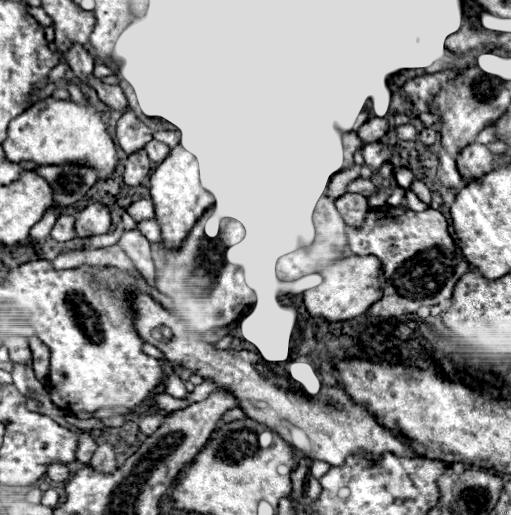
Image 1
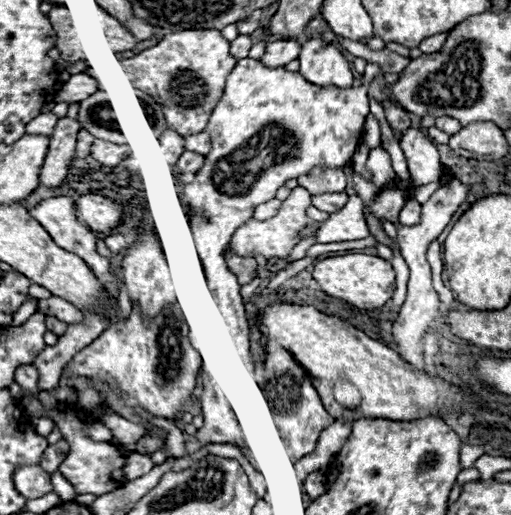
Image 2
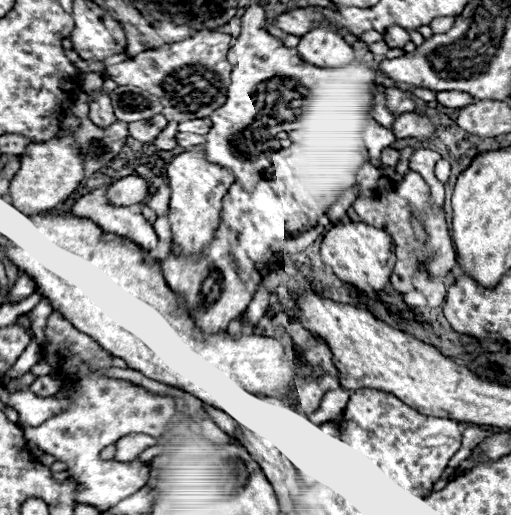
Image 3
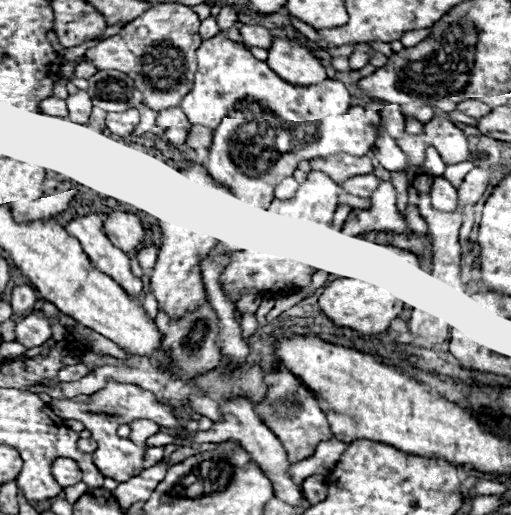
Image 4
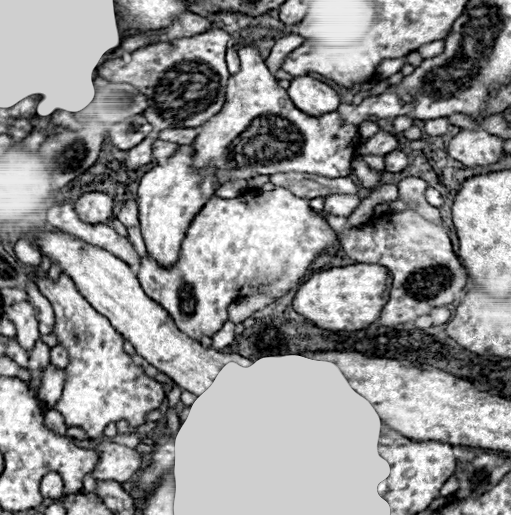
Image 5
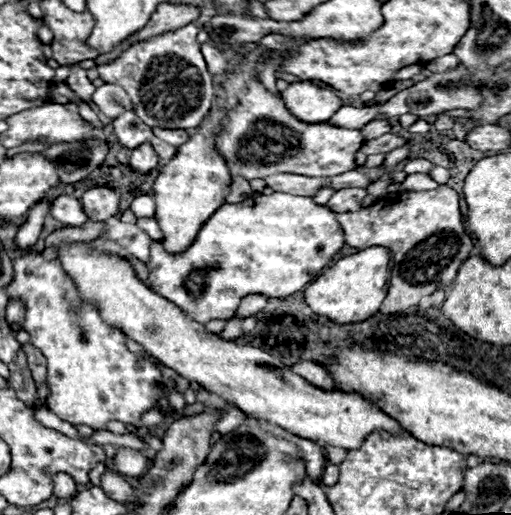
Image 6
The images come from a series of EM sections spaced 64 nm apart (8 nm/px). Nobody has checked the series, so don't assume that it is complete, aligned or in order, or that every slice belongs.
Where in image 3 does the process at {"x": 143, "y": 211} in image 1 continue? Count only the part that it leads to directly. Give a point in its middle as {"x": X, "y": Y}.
{"x": 160, "y": 202}

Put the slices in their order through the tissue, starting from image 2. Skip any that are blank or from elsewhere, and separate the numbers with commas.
2, 4, 3, 5, 6, 1

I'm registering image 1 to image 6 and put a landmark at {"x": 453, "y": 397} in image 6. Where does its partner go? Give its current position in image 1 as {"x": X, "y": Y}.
{"x": 444, "y": 404}

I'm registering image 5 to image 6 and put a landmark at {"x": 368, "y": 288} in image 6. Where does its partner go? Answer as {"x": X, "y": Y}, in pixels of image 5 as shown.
{"x": 363, "y": 301}

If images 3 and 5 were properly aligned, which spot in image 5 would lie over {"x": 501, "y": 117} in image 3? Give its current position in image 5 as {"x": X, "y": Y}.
{"x": 492, "y": 143}

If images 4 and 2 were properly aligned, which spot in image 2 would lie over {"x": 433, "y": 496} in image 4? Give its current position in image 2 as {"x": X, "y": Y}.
{"x": 439, "y": 464}

